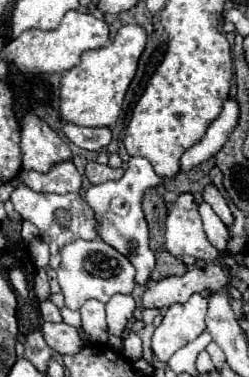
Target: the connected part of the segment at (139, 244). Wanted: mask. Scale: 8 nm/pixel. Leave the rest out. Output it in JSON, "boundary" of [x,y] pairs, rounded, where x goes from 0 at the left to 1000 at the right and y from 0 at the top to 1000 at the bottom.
{"boundary":[[[526,416],[494,475],[430,480],[406,491],[365,491],[357,507],[341,512],[341,533],[382,560],[382,576],[398,586],[398,602],[390,602],[398,629],[422,645],[454,650],[486,676],[518,682],[518,692],[550,714],[550,729],[542,729],[550,756],[582,756],[622,708],[622,676],[598,653],[598,605],[582,592],[582,570],[566,560],[566,528],[590,501],[639,496],[639,491],[647,491],[647,475],[622,464],[606,432],[582,416]]]}

